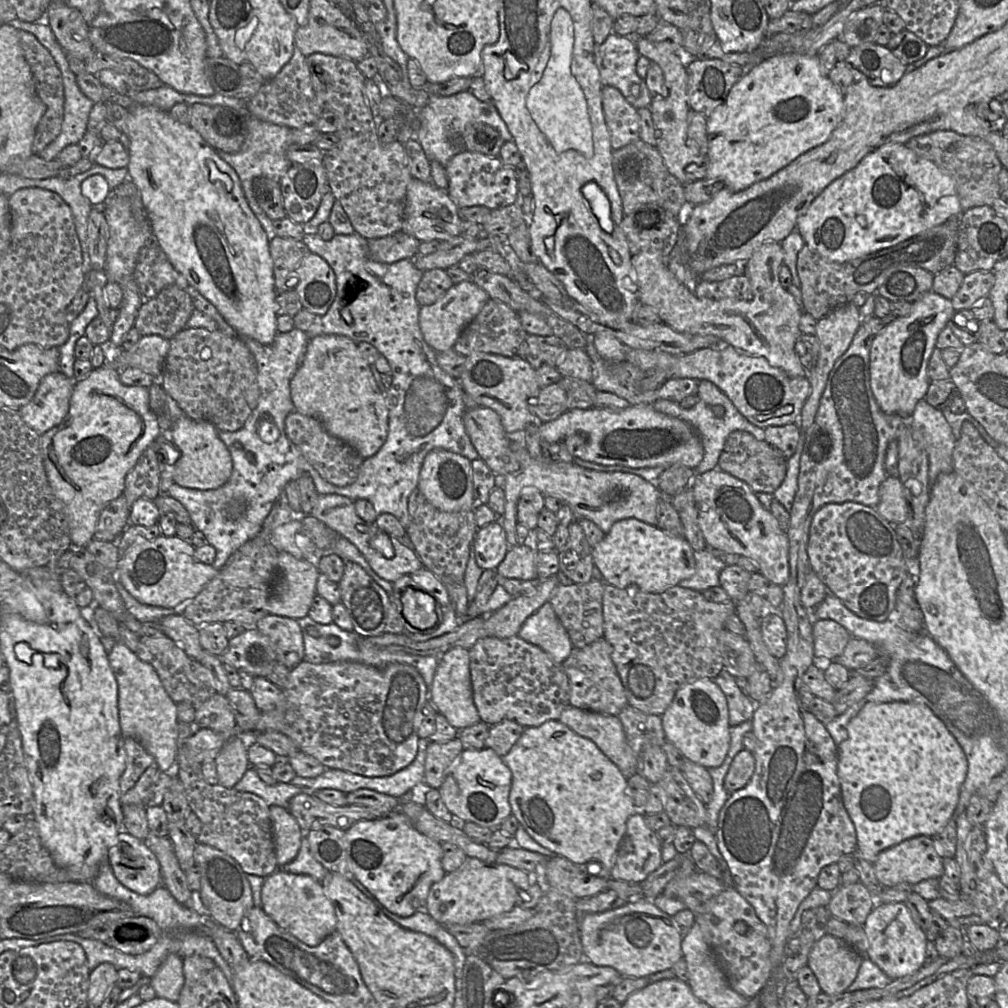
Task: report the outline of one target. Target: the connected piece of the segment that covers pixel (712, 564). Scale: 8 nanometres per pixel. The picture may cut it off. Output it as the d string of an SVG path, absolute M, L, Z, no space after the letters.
M710 548L693 552L696 561L695 574L678 583L679 586L703 592L720 585L719 576L725 563Z

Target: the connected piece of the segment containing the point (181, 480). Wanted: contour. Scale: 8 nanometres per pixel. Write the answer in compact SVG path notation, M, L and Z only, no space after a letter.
M184 415L174 420L167 433L180 451L175 465L174 483L191 489L214 490L223 486L230 478L233 461L229 449L219 438L218 429L210 422L199 421Z

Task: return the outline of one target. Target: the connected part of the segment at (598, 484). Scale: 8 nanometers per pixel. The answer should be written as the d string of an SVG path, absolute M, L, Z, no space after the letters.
M511 442L511 450L520 464L519 469L505 476L497 476L497 485L500 485L505 492L506 503L501 524L510 547L518 545L517 504L522 489L529 486L536 487L546 497L559 499L571 508L577 519L591 520L605 534L615 522L626 518L636 518L656 526L657 505L662 493L655 483L627 472L600 472L564 462L545 464L531 457L526 445L519 445L516 442Z

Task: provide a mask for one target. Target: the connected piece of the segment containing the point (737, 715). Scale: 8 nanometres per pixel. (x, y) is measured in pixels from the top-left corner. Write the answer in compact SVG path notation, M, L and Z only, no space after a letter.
M723 669L714 681L726 697L730 726L737 726L751 720L756 708L755 703L741 691L736 684L735 677Z

